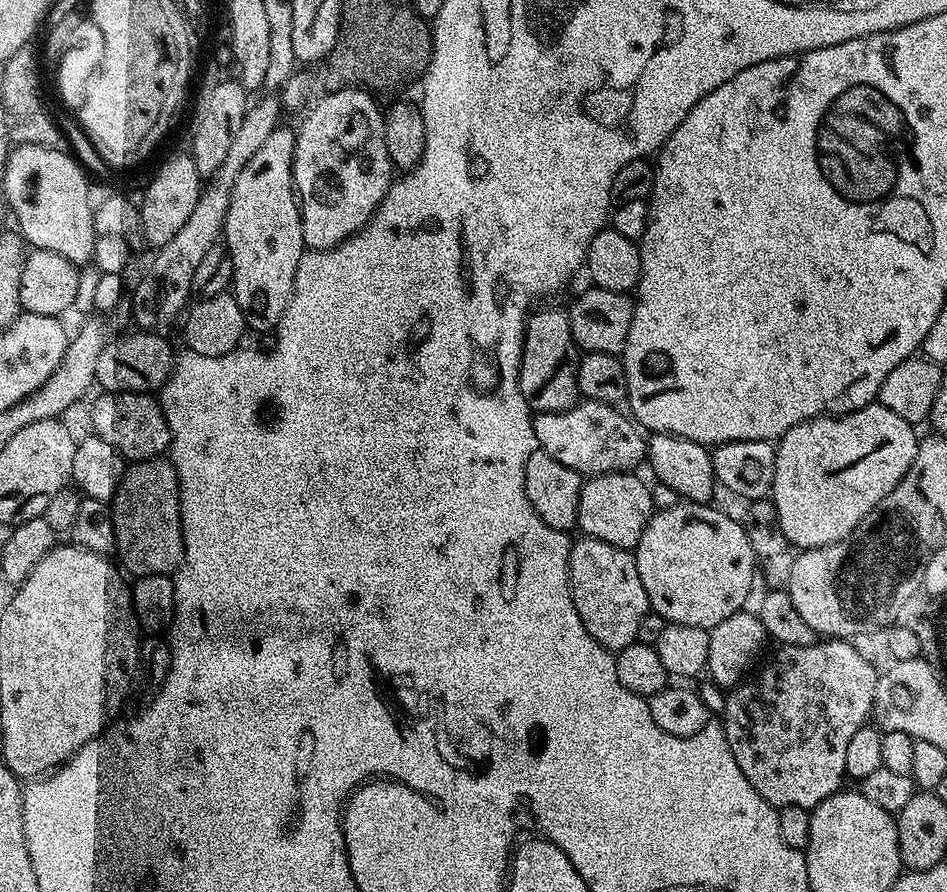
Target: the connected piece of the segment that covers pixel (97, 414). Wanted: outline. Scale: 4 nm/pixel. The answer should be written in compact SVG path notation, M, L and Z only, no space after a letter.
M146 392L100 394L92 404L91 431L98 438L110 442L110 446L114 446L114 450L118 450L128 462L163 457L172 443L172 435L160 409L159 399Z

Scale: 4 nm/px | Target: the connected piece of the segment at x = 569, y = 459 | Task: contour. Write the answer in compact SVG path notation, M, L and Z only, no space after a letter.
M584 400L569 412L539 413L532 421L539 451L550 454L550 458L562 462L562 466L570 466L570 470L579 472L584 478L636 470L646 460L646 436L620 410L610 404Z

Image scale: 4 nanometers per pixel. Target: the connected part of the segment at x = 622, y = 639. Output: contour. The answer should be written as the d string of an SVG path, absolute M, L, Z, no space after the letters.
M580 538L568 550L568 581L582 626L603 648L619 650L637 643L638 626L650 609L646 586L638 578L636 557L629 549Z

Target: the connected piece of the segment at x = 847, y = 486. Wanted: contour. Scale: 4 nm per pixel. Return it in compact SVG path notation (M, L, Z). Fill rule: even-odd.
M873 402L857 412L825 414L804 420L780 437L775 445L776 469L770 499L778 510L778 522L789 545L796 550L817 548L849 536L862 518L866 518L866 514L870 514L870 510L874 510L874 506L878 506L878 502L898 486L906 470L910 470L916 457L916 432L917 429L898 418L894 410Z

